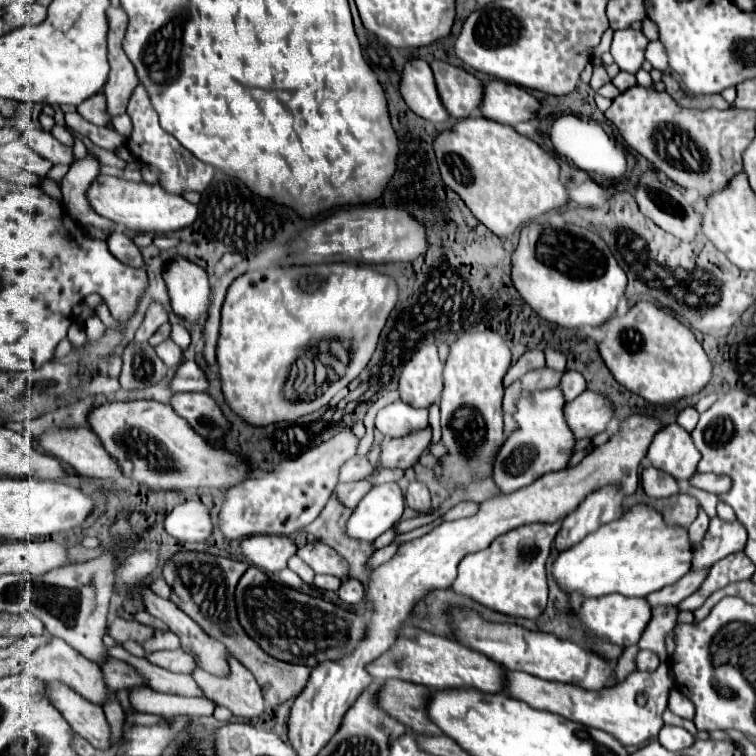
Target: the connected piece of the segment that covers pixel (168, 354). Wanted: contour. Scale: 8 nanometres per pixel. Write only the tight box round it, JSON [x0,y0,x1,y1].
[156,338,182,366]

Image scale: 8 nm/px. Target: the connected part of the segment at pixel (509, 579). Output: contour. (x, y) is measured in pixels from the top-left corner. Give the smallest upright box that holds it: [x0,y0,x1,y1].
[452,524,560,618]

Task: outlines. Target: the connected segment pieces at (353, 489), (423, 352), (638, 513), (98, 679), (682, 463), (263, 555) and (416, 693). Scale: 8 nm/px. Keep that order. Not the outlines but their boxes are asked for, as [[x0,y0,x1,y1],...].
[[336,480,372,508],[400,342,442,408],[552,504,694,598],[26,638,112,706],[648,424,700,480],[242,536,296,572],[376,680,442,736]]

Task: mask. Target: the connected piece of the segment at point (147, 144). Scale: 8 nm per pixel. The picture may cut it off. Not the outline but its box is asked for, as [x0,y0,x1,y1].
[126,86,214,194]

